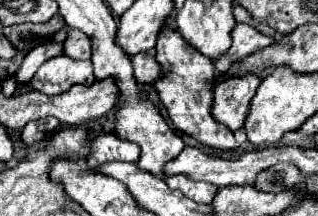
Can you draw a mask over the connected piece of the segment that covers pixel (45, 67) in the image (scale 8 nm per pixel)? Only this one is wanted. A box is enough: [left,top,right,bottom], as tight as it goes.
[31,55,93,97]

